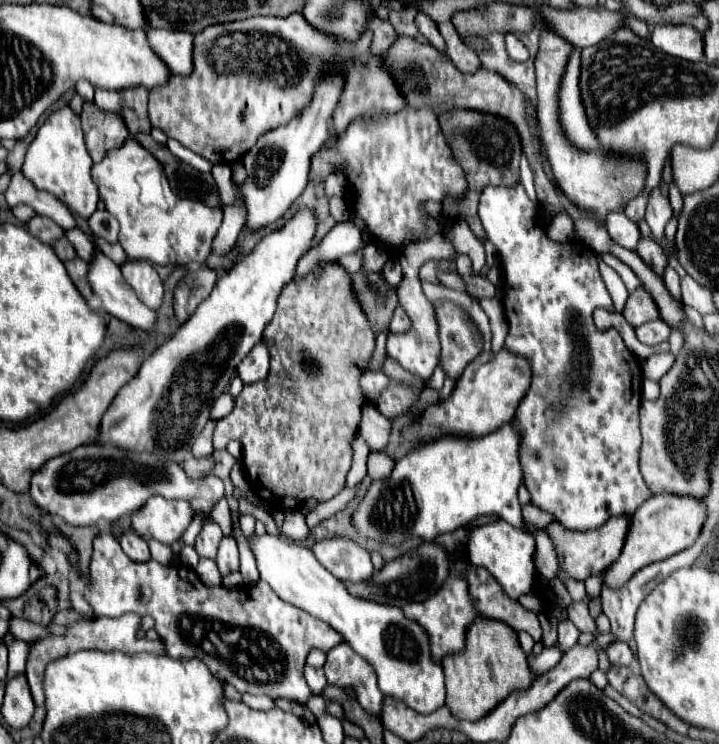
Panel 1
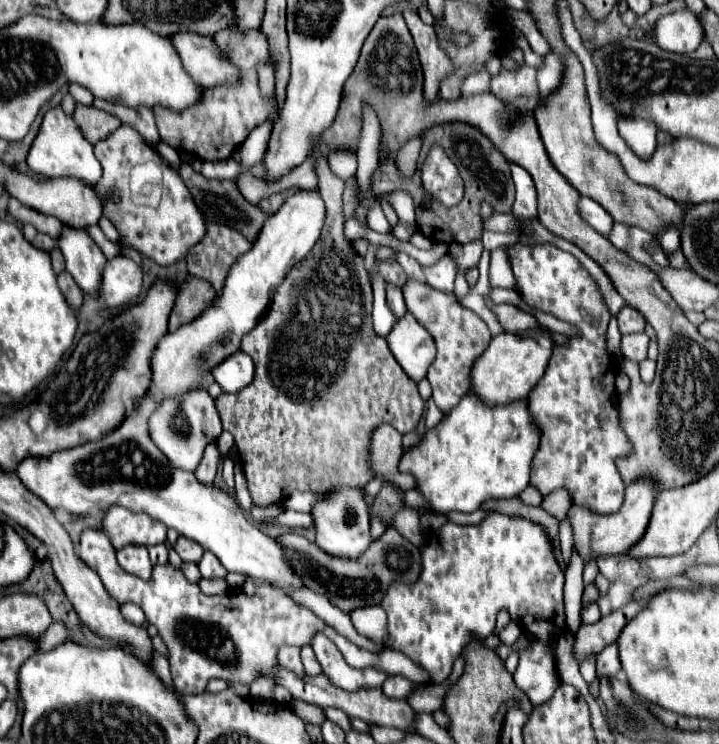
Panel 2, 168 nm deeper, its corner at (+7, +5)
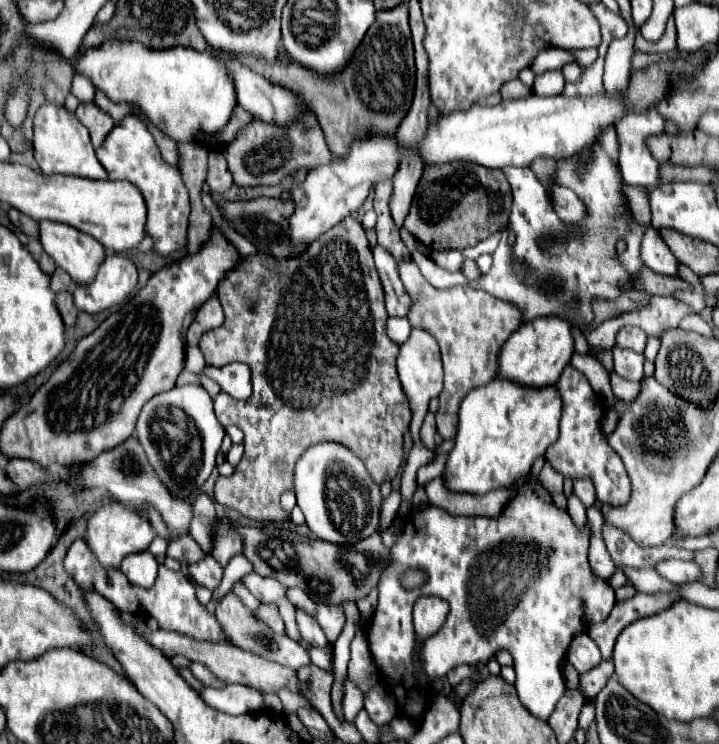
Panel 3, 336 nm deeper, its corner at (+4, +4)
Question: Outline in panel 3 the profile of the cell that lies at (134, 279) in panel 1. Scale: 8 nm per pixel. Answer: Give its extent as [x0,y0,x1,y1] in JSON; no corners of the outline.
[74,254,138,314]

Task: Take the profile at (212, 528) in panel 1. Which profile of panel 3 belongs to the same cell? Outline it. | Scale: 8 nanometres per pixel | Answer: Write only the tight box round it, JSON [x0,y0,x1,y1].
[166,536,206,564]

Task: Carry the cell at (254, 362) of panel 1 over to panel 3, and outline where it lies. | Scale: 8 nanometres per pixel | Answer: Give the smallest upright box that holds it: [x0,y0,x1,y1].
[204,362,252,400]

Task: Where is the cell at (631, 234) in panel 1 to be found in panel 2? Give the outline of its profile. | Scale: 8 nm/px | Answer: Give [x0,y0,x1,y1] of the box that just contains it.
[579,197,613,235]

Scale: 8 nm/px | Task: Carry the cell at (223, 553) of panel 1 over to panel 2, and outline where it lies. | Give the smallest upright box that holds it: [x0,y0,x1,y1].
[197,553,227,579]

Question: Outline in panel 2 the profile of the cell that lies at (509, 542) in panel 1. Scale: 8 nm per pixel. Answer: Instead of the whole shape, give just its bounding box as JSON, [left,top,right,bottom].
[381,513,565,705]

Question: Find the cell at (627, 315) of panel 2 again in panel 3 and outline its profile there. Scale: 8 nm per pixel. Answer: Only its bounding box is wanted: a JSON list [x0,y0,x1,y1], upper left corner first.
[616,326,646,352]

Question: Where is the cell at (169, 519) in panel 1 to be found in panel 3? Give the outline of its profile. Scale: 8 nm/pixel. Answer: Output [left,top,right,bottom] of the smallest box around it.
[86,504,154,568]

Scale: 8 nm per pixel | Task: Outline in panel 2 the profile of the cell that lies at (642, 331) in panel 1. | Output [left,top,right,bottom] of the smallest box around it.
[621,333,649,363]

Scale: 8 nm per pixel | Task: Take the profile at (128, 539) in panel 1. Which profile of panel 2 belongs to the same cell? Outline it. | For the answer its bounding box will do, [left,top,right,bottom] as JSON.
[117,545,153,581]

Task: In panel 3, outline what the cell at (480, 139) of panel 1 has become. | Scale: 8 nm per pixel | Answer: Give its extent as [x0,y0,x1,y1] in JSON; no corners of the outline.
[404,162,512,252]

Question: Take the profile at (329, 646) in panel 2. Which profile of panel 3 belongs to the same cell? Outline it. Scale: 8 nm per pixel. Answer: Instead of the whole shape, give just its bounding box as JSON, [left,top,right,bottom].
[296,612,330,648]

